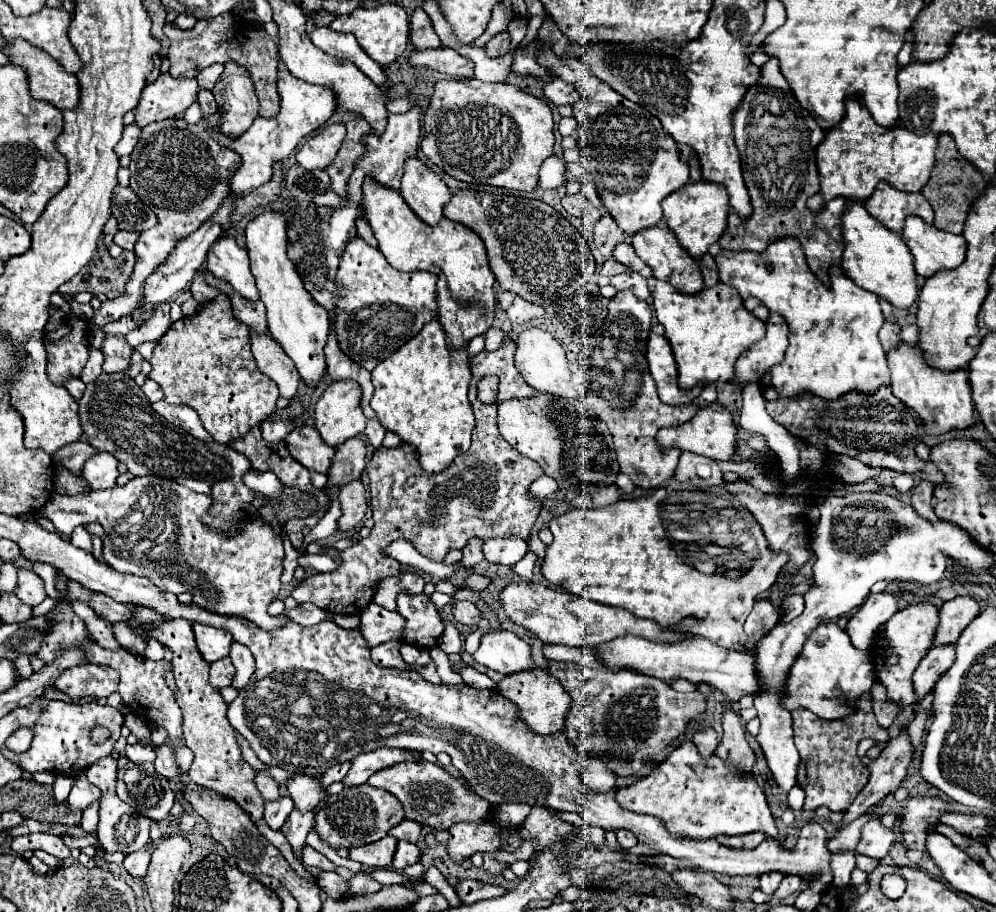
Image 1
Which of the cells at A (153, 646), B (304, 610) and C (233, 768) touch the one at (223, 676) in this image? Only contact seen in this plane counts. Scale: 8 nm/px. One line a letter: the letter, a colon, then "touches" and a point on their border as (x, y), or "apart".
A: apart
B: apart
C: touches (208, 678)

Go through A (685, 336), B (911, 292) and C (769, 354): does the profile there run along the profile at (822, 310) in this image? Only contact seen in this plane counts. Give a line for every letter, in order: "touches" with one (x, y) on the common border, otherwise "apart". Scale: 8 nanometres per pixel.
A: touches (733, 287)
B: touches (858, 285)
C: touches (787, 342)

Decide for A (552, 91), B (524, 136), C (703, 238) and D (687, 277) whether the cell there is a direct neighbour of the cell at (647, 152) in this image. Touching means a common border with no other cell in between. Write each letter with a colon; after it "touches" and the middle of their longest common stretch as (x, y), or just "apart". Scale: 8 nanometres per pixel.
A: touches (572, 85)
B: apart
C: touches (667, 195)
D: touches (645, 227)

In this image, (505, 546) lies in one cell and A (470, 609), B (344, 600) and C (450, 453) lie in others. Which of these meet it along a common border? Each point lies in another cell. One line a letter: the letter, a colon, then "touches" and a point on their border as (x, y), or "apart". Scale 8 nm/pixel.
A: apart
B: touches (507, 537)
C: apart

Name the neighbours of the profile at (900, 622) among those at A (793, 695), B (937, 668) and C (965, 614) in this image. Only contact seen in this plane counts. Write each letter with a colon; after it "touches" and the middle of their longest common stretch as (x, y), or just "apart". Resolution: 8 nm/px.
A: touches (873, 665)
B: touches (914, 672)
C: touches (936, 626)

